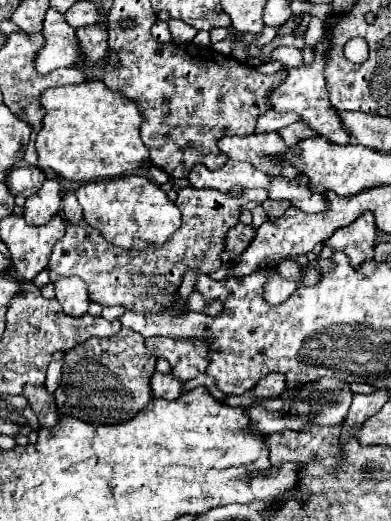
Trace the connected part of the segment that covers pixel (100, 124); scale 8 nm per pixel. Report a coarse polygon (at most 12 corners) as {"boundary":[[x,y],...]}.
{"boundary":[[102,81],[42,95],[40,167],[70,181],[150,163],[142,111]]}

